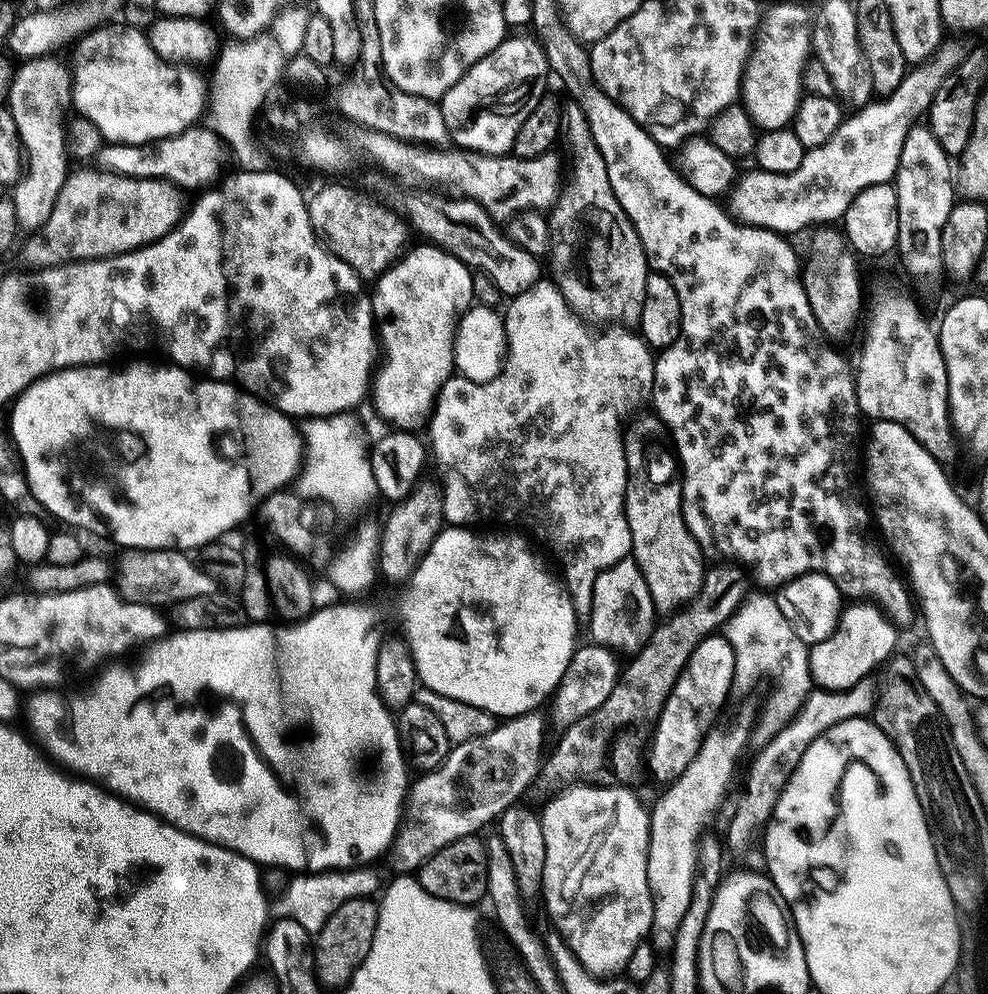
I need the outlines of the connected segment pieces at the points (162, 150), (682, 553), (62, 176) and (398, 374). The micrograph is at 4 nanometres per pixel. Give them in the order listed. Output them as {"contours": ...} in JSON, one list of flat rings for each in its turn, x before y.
{"contours":[[[200,127,187,128,185,132,153,140,150,144,109,143,98,153,99,167,147,180,170,180,186,190,196,188,199,184,208,184,219,174,220,167,224,164,226,148,211,127]],[[632,490,624,495,626,522,632,531,631,559,635,560,657,613,673,614,691,603,700,592,706,571,705,553,690,534,684,521,684,498,632,498]],[[29,59,29,69,20,68,15,73,10,91,10,111,26,151,26,173,16,182,10,195,14,208,18,210,20,232,24,234,39,233,43,229,44,223,50,218,50,210,54,210,58,190,62,190,70,171,70,157,65,144,66,117,60,109,60,104,69,103,70,88,65,77,64,80,60,77,60,64,54,59]],[[413,247,401,256,378,277,376,292,371,293,384,361,379,361,371,377,370,401,377,414,396,430,420,430,429,423,436,396,454,372,456,325,474,300,473,273,468,265,443,248,427,247]]]}

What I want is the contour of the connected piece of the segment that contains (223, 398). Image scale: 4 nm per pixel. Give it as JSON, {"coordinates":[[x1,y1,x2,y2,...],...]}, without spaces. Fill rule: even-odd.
{"coordinates":[[164,362,165,364,128,364,125,368,108,368,107,363,103,364,85,364,78,368,62,368,54,372,48,373,47,376,41,376,40,379,32,383,28,388,25,388,19,396,16,397,12,408,12,432,10,431,10,440,14,445,15,451,18,453,19,459,22,461,22,470,28,478,31,491,34,496,37,496,50,511,56,516,61,516,66,520,67,525,76,526,72,524,81,524,82,527,88,528,92,524,92,512,96,516,101,516,104,519,104,524,108,527,108,532,121,545,124,550,131,550,134,548,167,548,169,550,198,550,203,544,210,544,219,541,228,531,231,530,235,524,240,524,248,516,248,511,252,508,252,496,256,502,263,502,271,492,278,492,289,487,289,484,297,477,298,471,302,466,302,459,304,457,304,444,302,441,301,431,294,425,293,417,289,416,287,412,280,412,277,408,272,407,271,404,261,402,257,397,251,396,249,392,243,390,238,391,237,385,231,382,222,380,213,380,211,378,197,378,189,369,181,368,171,362]]}

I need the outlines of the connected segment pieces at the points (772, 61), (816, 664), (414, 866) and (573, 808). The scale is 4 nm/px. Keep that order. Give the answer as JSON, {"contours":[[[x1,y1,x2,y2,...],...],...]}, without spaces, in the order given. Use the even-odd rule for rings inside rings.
{"contours":[[[776,4,761,15,744,66,739,95,757,129,786,128,792,123,792,115,802,95,804,64,810,59,810,32,806,27,809,20,810,12,808,16,800,4]],[[856,602,848,607,841,611,834,634,811,645,808,650,808,665,813,685,825,692,841,692,854,686,862,678,873,675,877,671,876,664,882,663,896,648,897,625,875,604]],[[525,714,514,716,497,723,490,734,470,738,455,745,441,764,432,771,417,775,411,781,406,803,402,809,402,823,396,829,386,858,392,863,393,873,415,873,435,852,442,850,450,842,463,836,477,835,488,823,495,821,507,808,513,807,516,800,527,788,531,789,540,775,542,752,540,756,539,715]],[[585,782,582,784,575,785,570,788,564,789,564,791,557,793,549,802,548,806,545,808,544,812,541,811,539,813,540,817,540,825,542,826,542,838,546,838,546,866,542,870,542,901,544,900,544,904,548,907,548,916,552,919,552,924,554,927,560,931,560,936,562,939,563,947,569,948,574,955,576,956,576,960,580,963,581,966,584,967,585,972,588,973,589,976,595,976,597,978,612,978,617,974,623,973,625,969,627,969,628,963,630,962,630,954,634,954,634,950,640,944,645,943,646,937,651,933,652,930,652,895,650,894,650,886,648,885,648,826,650,823,649,813,646,811,646,808,643,808,640,805,640,800,638,797,632,793,633,789,628,786,612,786,616,788,600,788,604,786,597,786,592,782]]]}

